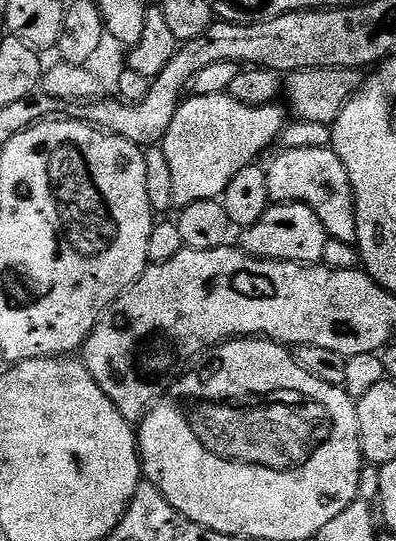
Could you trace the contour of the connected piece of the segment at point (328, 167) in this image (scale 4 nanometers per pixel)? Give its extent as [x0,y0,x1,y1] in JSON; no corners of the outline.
[266,147,357,244]

